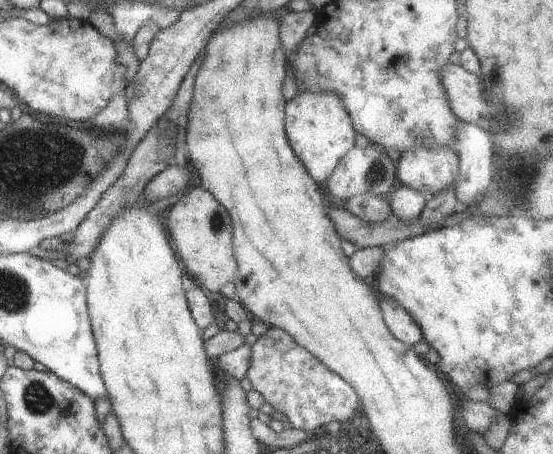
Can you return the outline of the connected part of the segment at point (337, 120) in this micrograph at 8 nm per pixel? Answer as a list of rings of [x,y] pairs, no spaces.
[[[297,89],[297,93],[284,103],[284,127],[289,148],[317,185],[327,180],[339,159],[354,145],[353,125],[337,97],[339,95],[333,95],[333,91],[311,93]]]

